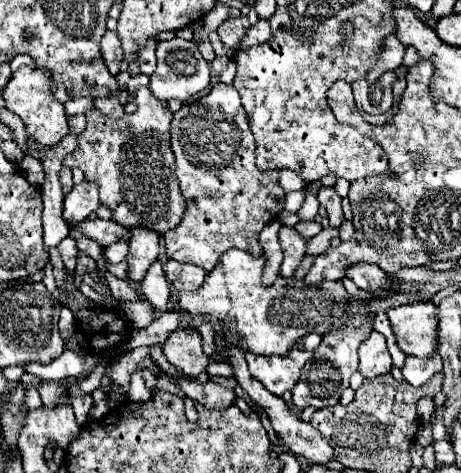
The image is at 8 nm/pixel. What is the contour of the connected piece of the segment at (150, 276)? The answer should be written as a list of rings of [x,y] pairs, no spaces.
[[[156,260],[148,274],[144,276],[144,280],[140,282],[142,284],[142,294],[144,298],[156,308],[156,316],[154,318],[160,318],[160,314],[166,310],[166,302],[170,298],[170,284],[166,280],[166,274],[164,274],[164,268],[162,268],[162,262]]]

